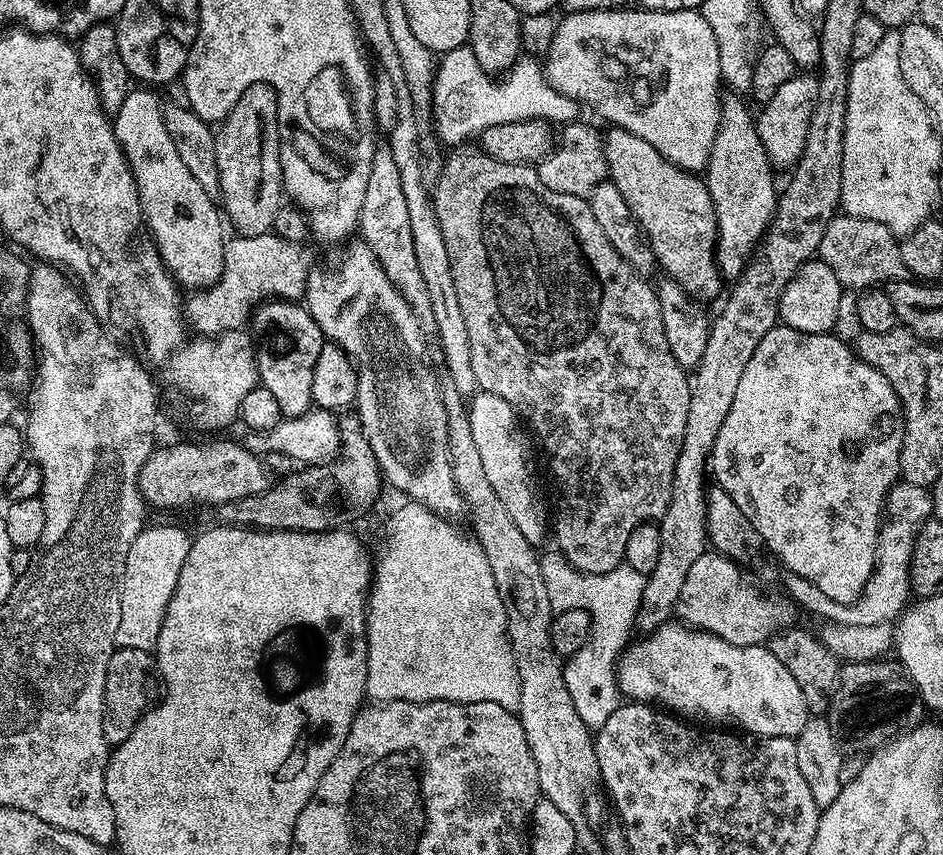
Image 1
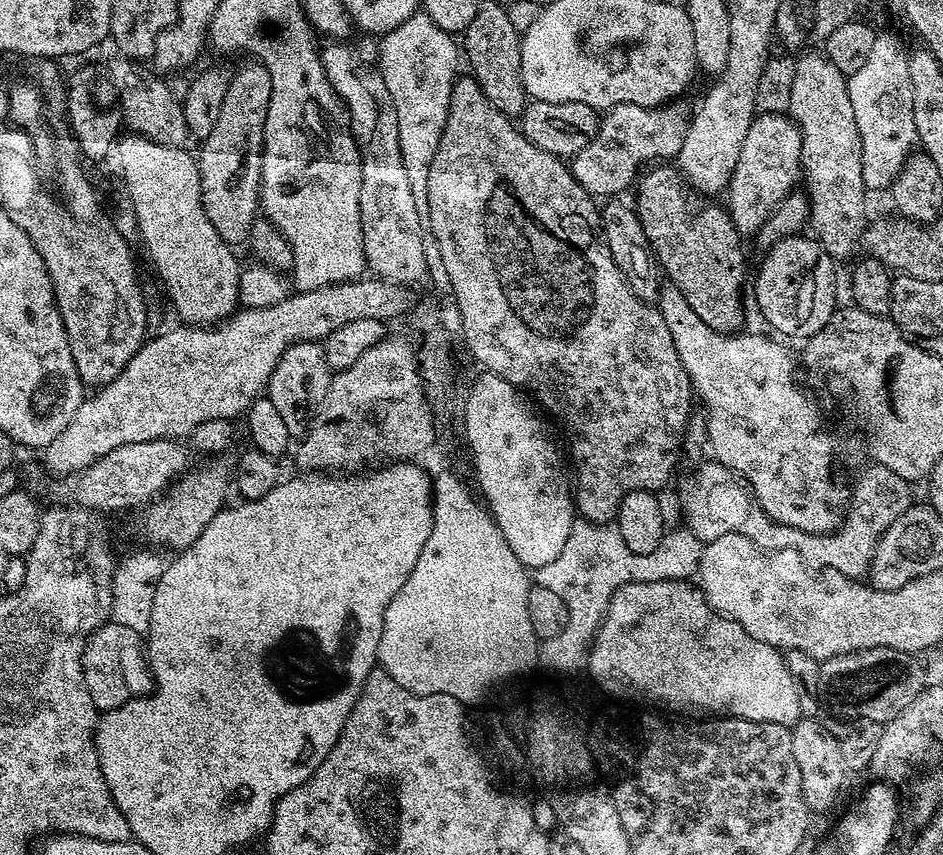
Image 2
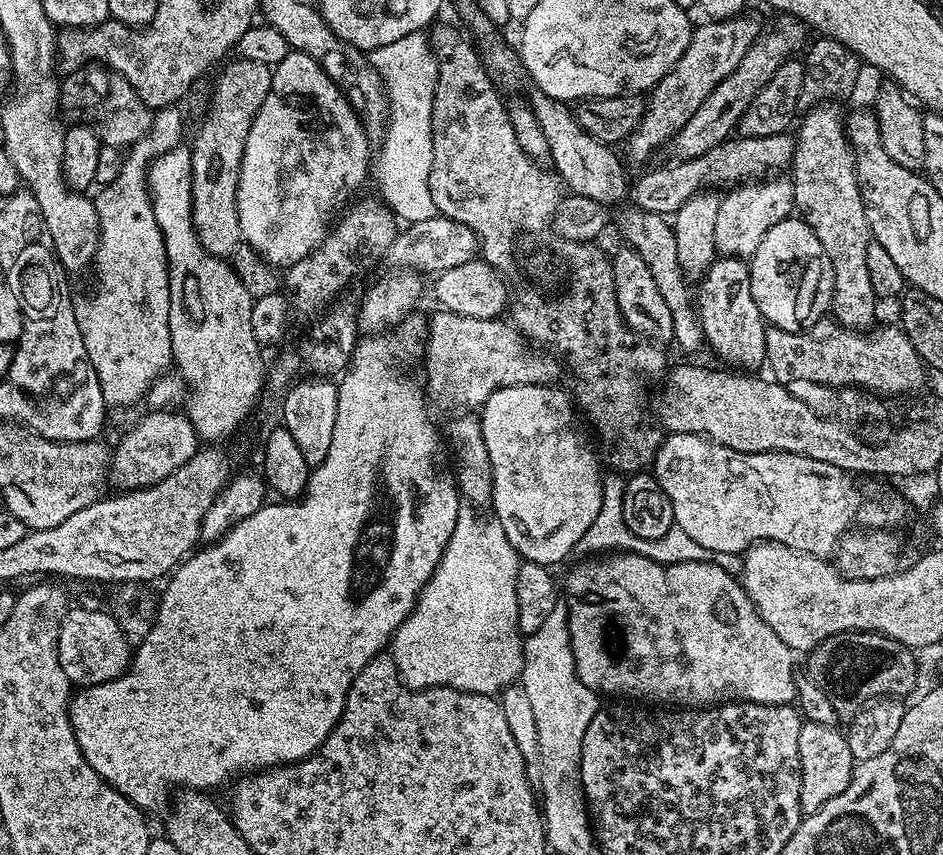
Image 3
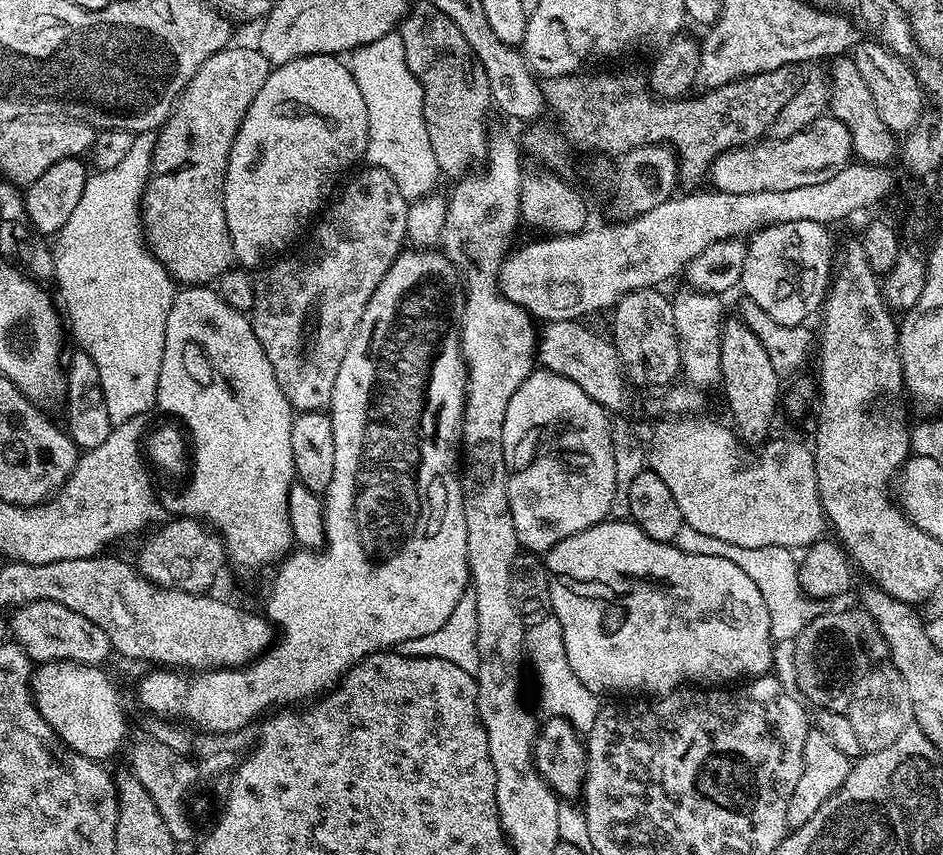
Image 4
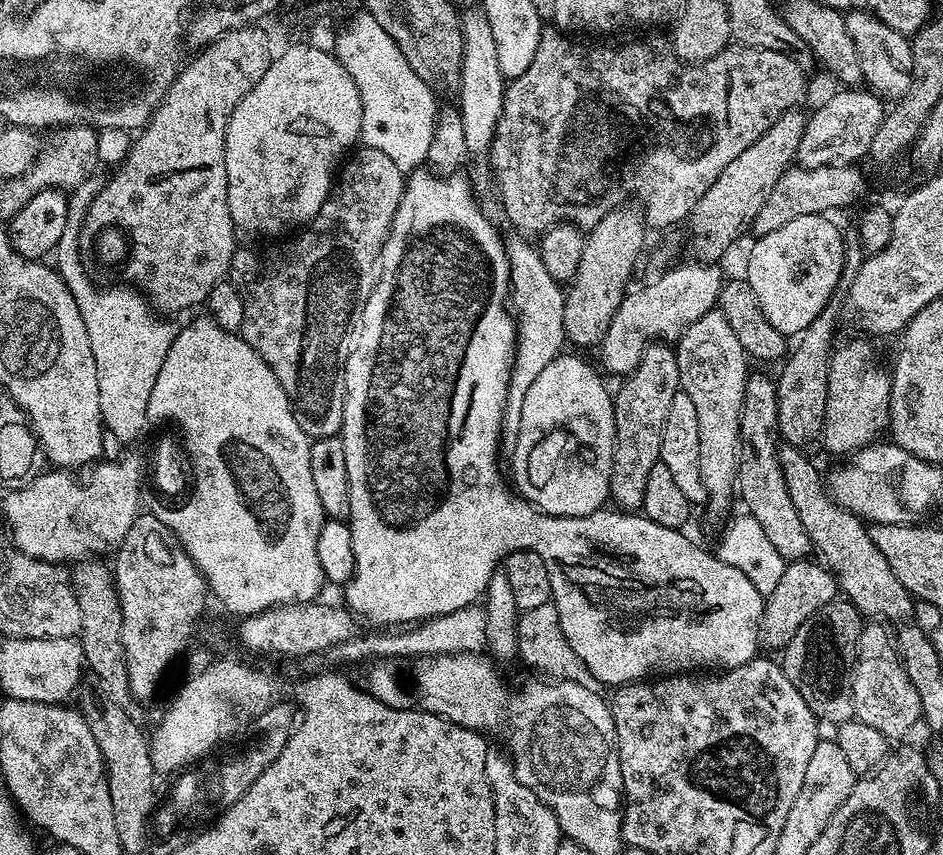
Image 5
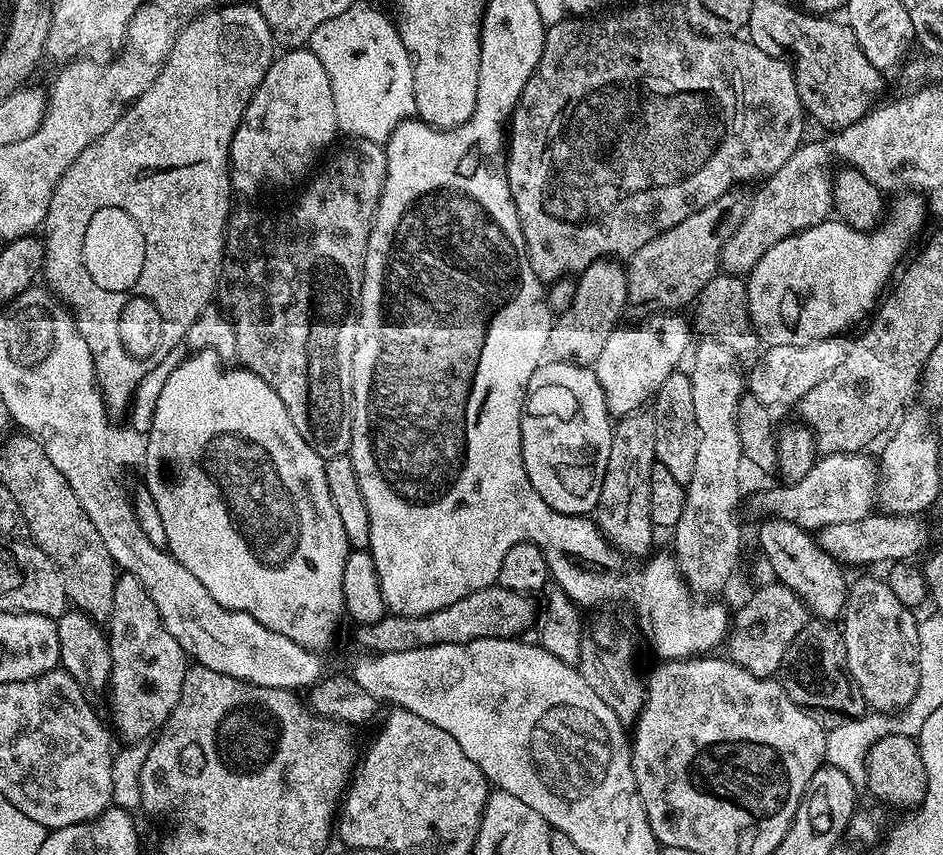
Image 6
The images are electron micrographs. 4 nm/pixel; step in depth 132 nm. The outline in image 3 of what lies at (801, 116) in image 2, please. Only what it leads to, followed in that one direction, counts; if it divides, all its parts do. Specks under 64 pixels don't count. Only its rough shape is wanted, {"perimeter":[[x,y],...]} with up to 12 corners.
{"perimeter":[[836,102],[795,129],[792,203],[832,267],[831,315],[873,327],[870,233]]}

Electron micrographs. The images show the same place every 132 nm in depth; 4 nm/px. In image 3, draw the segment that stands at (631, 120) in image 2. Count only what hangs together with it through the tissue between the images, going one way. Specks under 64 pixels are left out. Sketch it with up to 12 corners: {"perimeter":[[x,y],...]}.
{"perimeter":[[708,20],[626,140],[644,164],[742,62],[762,24]]}

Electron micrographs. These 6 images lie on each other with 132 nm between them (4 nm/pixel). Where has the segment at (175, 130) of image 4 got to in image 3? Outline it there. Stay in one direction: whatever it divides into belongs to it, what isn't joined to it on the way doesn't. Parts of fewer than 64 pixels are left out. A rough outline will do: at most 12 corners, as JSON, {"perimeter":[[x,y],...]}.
{"perimeter":[[233,59],[190,143],[192,221],[242,243],[238,178],[273,69]]}

